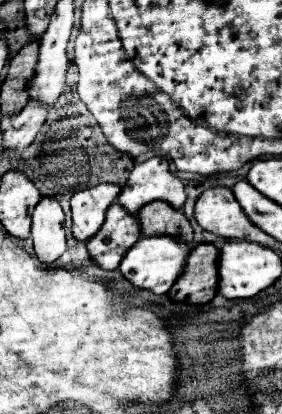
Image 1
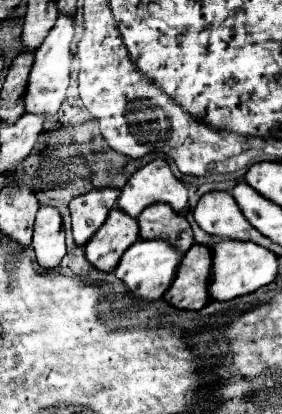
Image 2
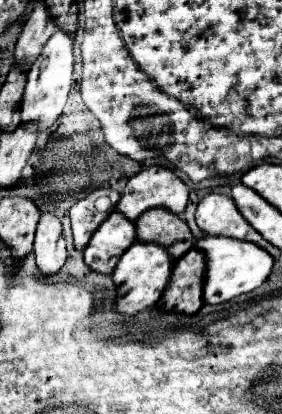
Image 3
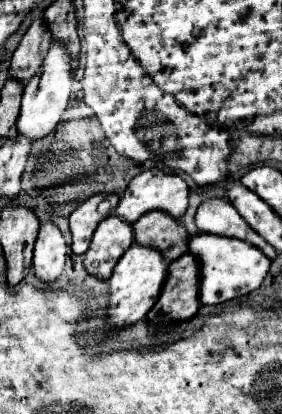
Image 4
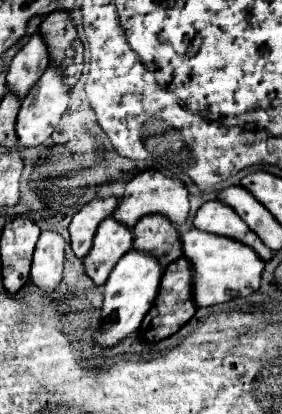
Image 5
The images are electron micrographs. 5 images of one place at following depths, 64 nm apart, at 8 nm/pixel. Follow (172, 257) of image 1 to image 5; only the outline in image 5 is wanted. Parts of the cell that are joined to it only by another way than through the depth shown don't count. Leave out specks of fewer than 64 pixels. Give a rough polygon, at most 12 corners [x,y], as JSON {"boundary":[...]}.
{"boundary":[[132,248],[104,284],[98,346],[140,328],[162,266]]}

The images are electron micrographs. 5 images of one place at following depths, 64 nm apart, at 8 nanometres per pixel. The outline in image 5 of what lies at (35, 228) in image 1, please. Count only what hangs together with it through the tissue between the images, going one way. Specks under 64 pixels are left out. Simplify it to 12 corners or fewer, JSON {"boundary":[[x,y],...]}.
{"boundary":[[44,230],[30,278],[46,292],[60,284],[64,238]]}

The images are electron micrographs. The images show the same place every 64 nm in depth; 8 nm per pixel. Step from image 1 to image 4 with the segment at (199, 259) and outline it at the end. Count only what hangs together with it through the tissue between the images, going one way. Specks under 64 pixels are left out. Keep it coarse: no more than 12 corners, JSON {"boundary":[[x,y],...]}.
{"boundary":[[184,254],[168,266],[152,322],[188,320],[198,308],[200,264]]}

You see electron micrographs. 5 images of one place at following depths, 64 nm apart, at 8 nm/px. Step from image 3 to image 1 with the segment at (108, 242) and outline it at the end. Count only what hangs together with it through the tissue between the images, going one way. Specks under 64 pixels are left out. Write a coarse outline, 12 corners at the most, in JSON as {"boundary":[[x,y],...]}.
{"boundary":[[116,202],[86,242],[98,266],[116,270],[136,244],[138,218]]}

